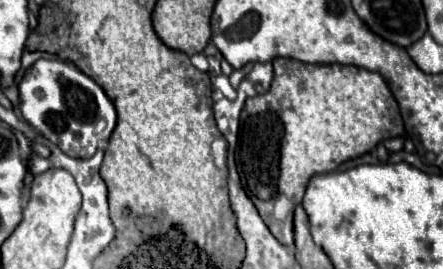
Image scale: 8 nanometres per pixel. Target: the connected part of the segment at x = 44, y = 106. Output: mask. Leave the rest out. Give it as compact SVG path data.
M37 60L19 84L19 102L23 120L73 158L91 158L99 140L107 140L117 122L117 112L101 86L63 60Z

